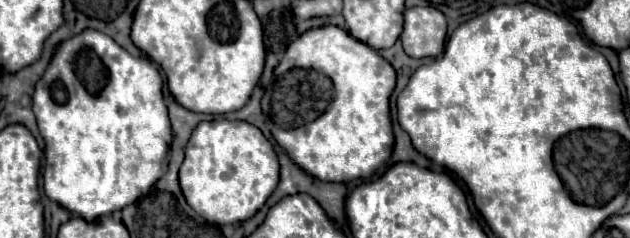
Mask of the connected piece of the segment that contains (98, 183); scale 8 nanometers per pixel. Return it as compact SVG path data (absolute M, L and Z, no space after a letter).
M83 30L61 42L33 94L33 112L45 140L45 194L87 222L123 210L145 196L165 174L167 150L173 140L161 88L161 74L151 60L131 56L103 32Z

